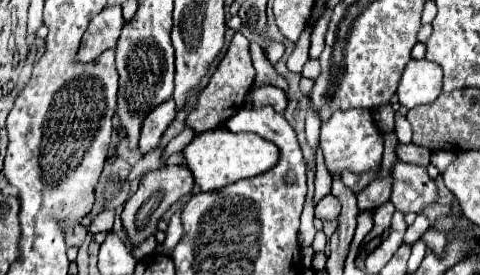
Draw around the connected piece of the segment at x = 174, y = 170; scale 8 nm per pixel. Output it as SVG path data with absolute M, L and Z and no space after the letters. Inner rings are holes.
M165 165L165 167L161 167L161 169L149 171L149 173L141 179L137 193L133 193L133 195L127 199L125 209L123 209L123 213L121 213L121 223L123 223L123 229L125 229L125 233L127 233L127 245L129 245L131 249L133 249L133 247L139 247L145 239L149 239L151 235L155 235L157 223L159 223L159 219L163 217L163 213L165 213L173 203L177 203L183 195L187 195L187 193L191 193L191 191L193 191L193 175L191 175L189 169L185 169L185 167L179 167L179 165ZM155 193L161 193L163 199L161 199L159 207L155 209L155 213L149 217L149 223L147 223L143 229L137 229L137 225L135 225L135 215L137 215L139 207L141 207L151 195L155 195Z

